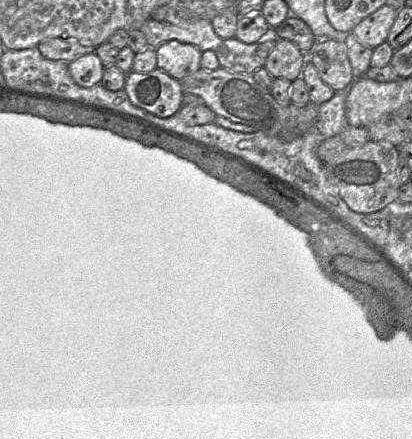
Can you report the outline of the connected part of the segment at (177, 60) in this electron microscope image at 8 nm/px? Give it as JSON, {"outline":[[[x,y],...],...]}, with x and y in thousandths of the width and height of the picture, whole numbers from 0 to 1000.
{"outline":[[[413,91],[383,105],[379,123],[381,155],[434,185],[488,155],[490,118],[464,100]]]}

